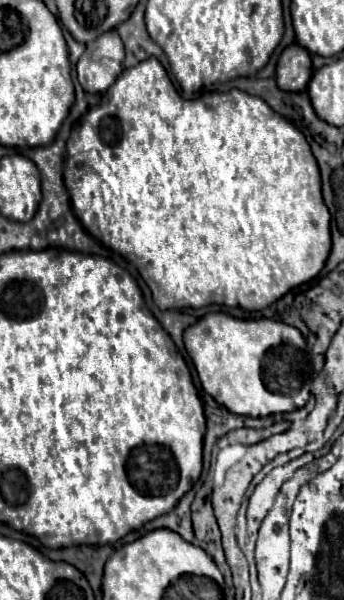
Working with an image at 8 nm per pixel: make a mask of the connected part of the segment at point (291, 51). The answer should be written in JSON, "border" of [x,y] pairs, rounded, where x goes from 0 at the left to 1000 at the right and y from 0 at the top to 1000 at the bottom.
{"border":[[[852,72],[823,82],[805,102],[805,142],[823,152],[887,152],[910,125],[910,105],[892,82]]]}

